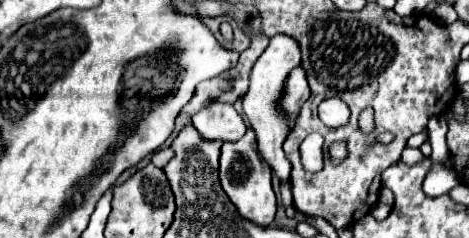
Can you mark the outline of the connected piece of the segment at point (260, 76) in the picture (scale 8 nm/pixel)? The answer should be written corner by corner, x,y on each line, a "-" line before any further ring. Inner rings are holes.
276,34
270,40
268,48
262,52
262,56
256,60
256,64
252,66
250,86
248,86
246,96
242,98
242,110
248,116
248,122
256,132
260,154
264,156
272,172
280,178
280,182
288,182
290,178
290,162
286,160
284,150
282,150
282,144
288,136
288,116
282,110
280,100
284,92
284,80
288,78
288,72
296,68
296,64
300,64
300,46
296,44
296,38

